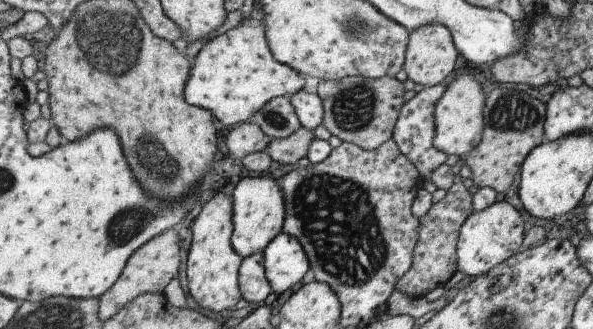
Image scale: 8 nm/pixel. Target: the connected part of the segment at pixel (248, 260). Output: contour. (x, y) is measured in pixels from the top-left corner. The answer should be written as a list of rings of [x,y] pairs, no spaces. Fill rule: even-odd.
[[[261,252],[241,258],[237,278],[243,304],[256,307],[272,298],[270,284],[265,278]]]

